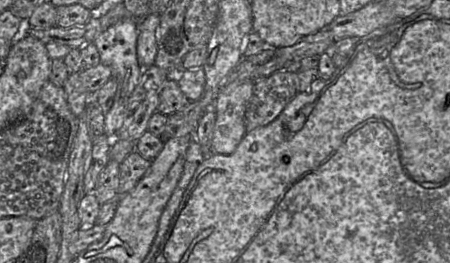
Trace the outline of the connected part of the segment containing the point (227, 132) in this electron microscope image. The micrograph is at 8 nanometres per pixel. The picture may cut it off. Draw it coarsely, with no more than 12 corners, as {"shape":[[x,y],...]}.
{"shape":[[254,79],[222,87],[214,101],[212,153],[232,154],[246,135]]}

